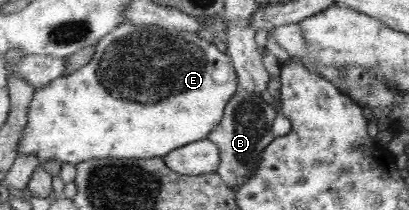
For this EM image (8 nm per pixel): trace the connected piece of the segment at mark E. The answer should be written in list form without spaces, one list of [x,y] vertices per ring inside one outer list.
[[[123,24],[100,39],[95,47],[94,55],[87,65],[73,71],[67,77],[59,77],[55,81],[51,81],[41,91],[36,91],[36,95],[29,106],[27,127],[24,129],[23,139],[19,143],[17,157],[18,155],[34,155],[36,153],[40,164],[49,161],[49,159],[58,158],[62,164],[69,162],[75,165],[79,161],[85,161],[85,159],[89,158],[149,159],[164,156],[178,147],[207,138],[209,133],[223,119],[227,103],[239,90],[239,79],[232,57],[226,51],[220,50],[217,43],[206,41],[206,39],[199,37],[198,33],[191,33],[190,31],[179,31],[172,28],[164,29],[155,25],[135,26],[134,24]]]

